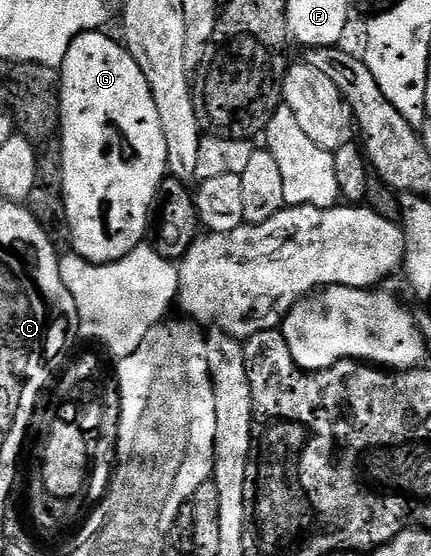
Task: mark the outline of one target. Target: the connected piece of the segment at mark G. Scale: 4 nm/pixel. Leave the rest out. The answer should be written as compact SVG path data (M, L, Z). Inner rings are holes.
M103 30L81 33L69 46L69 54L65 54L65 62L58 69L63 216L71 231L74 255L90 264L111 264L144 243L155 195L168 175L165 130L161 130L161 114L157 114L149 82L145 82L141 66L137 66L122 43L105 33Z

